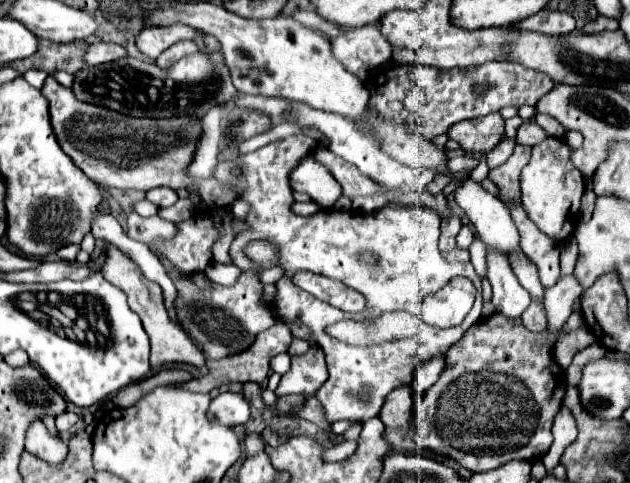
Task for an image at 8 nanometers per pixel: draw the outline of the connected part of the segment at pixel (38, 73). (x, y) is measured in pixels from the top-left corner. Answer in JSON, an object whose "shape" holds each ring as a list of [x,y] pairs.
{"shape":[[[30,70],[30,72],[26,72],[24,74],[24,80],[30,84],[30,86],[34,86],[34,88],[42,88],[42,84],[44,84],[44,80],[46,80],[46,72],[42,72],[42,70]]]}

